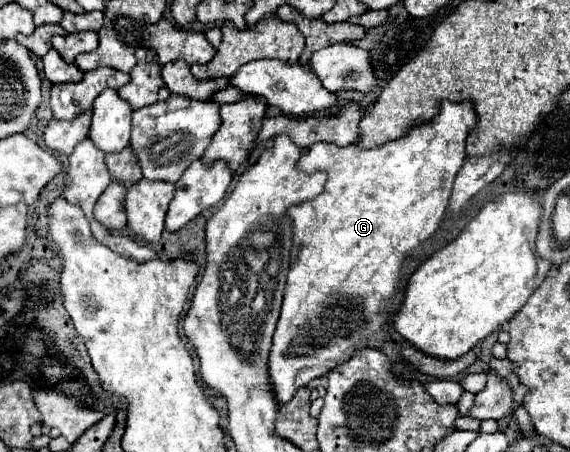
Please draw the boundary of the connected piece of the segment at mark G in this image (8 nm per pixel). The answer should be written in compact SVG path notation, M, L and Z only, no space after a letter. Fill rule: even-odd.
M444 101L440 105L440 115L436 115L430 125L414 127L406 137L378 149L318 143L302 153L296 169L308 175L322 171L328 179L324 191L316 199L288 209L294 233L292 265L286 277L282 311L270 349L270 377L280 405L288 403L300 387L306 387L310 381L348 361L354 351L380 347L380 337L392 319L392 299L398 293L402 265L408 255L438 229L446 211L450 187L466 159L466 137L474 125L476 113L468 101Z

